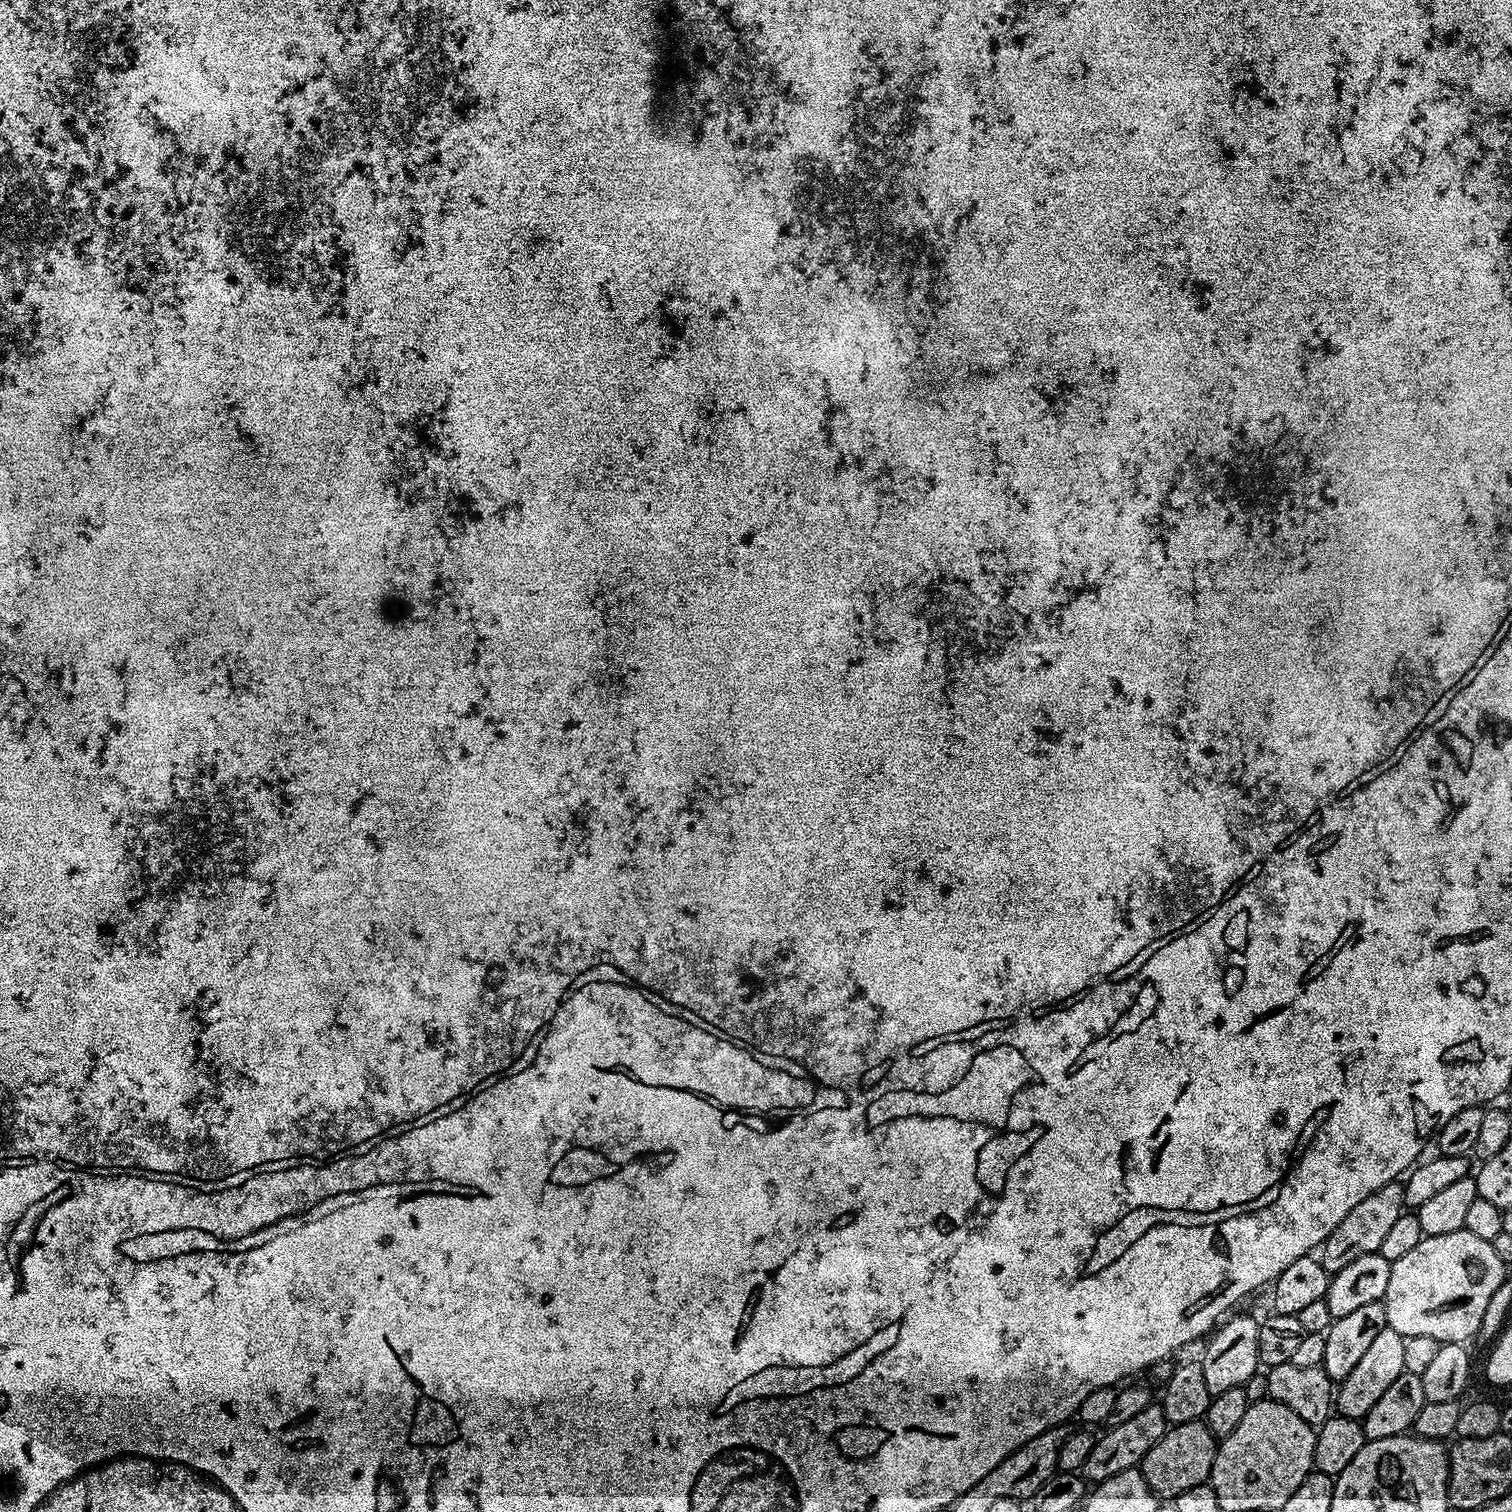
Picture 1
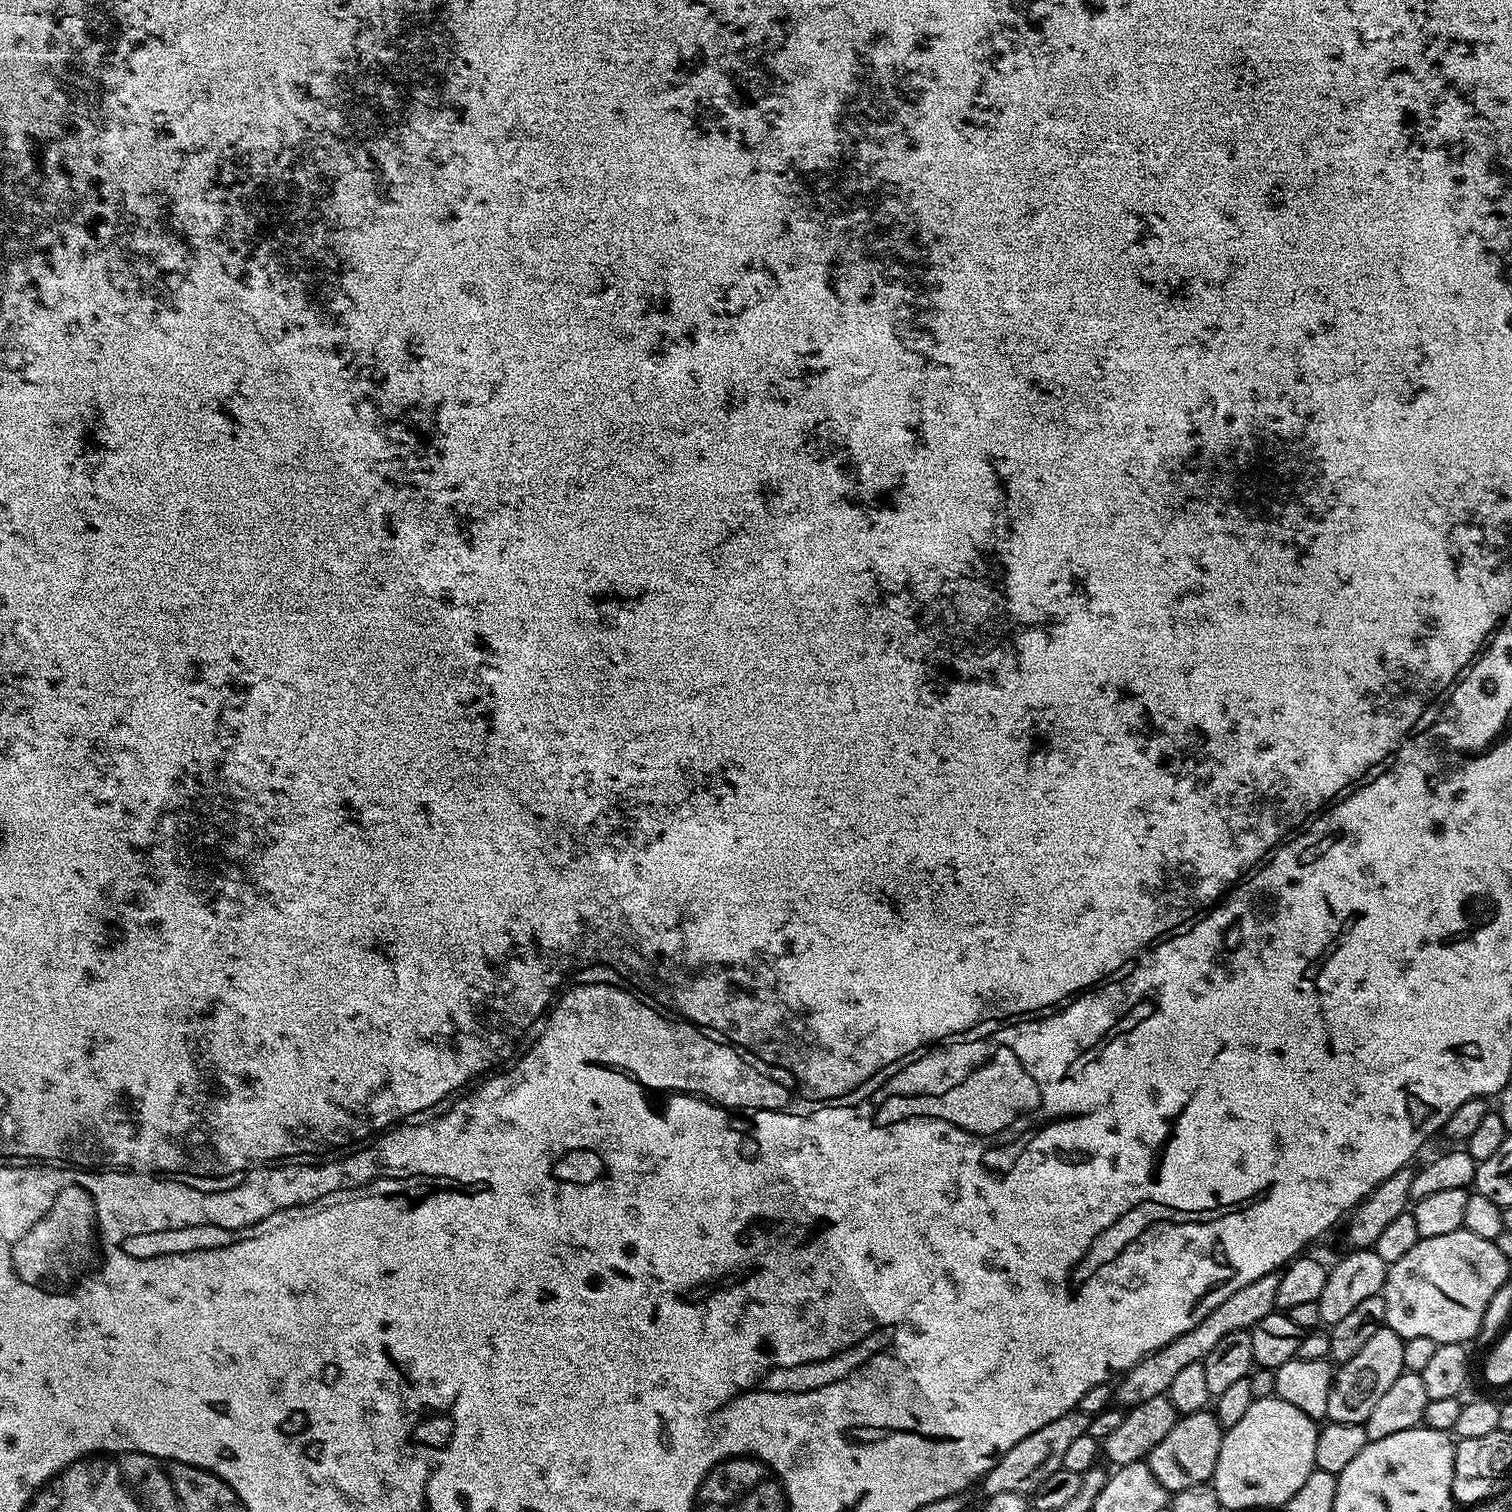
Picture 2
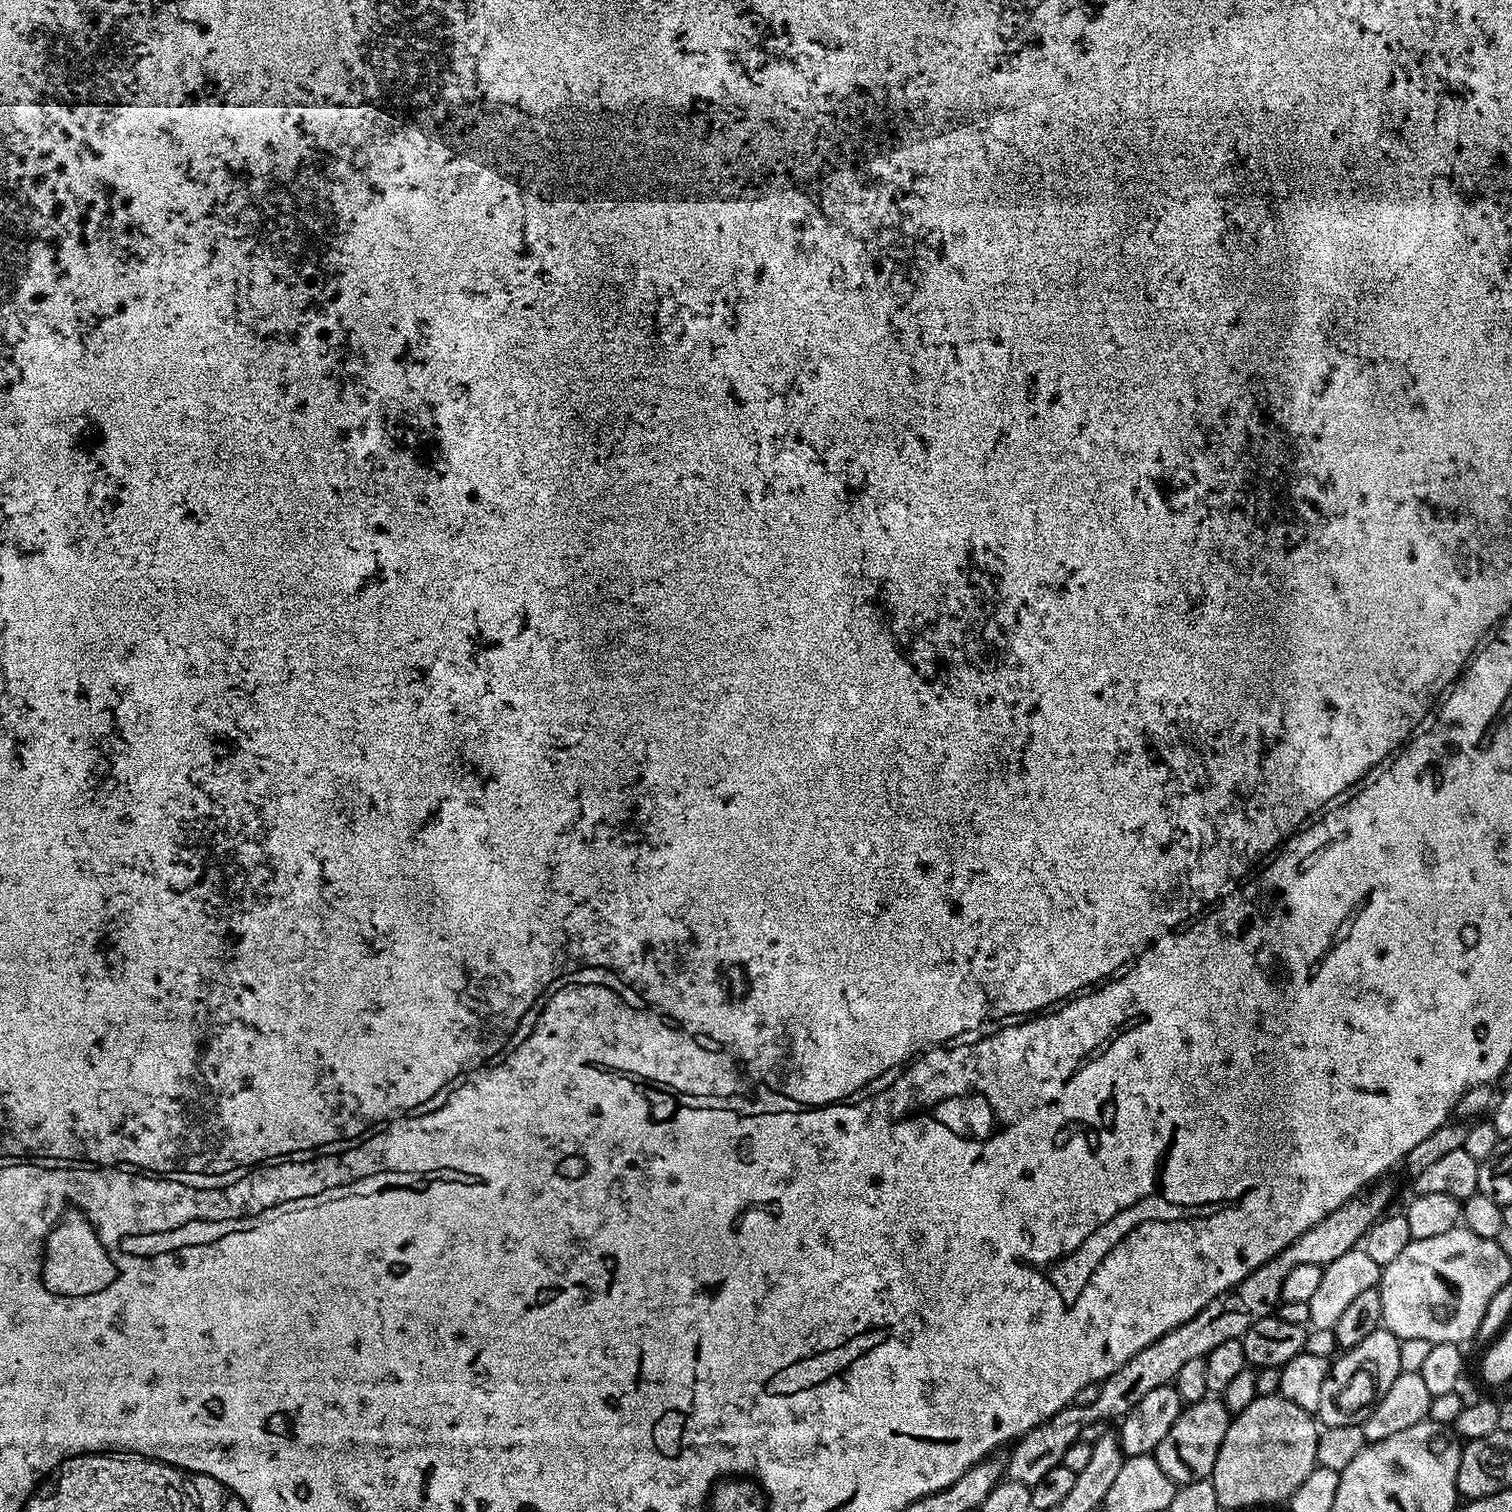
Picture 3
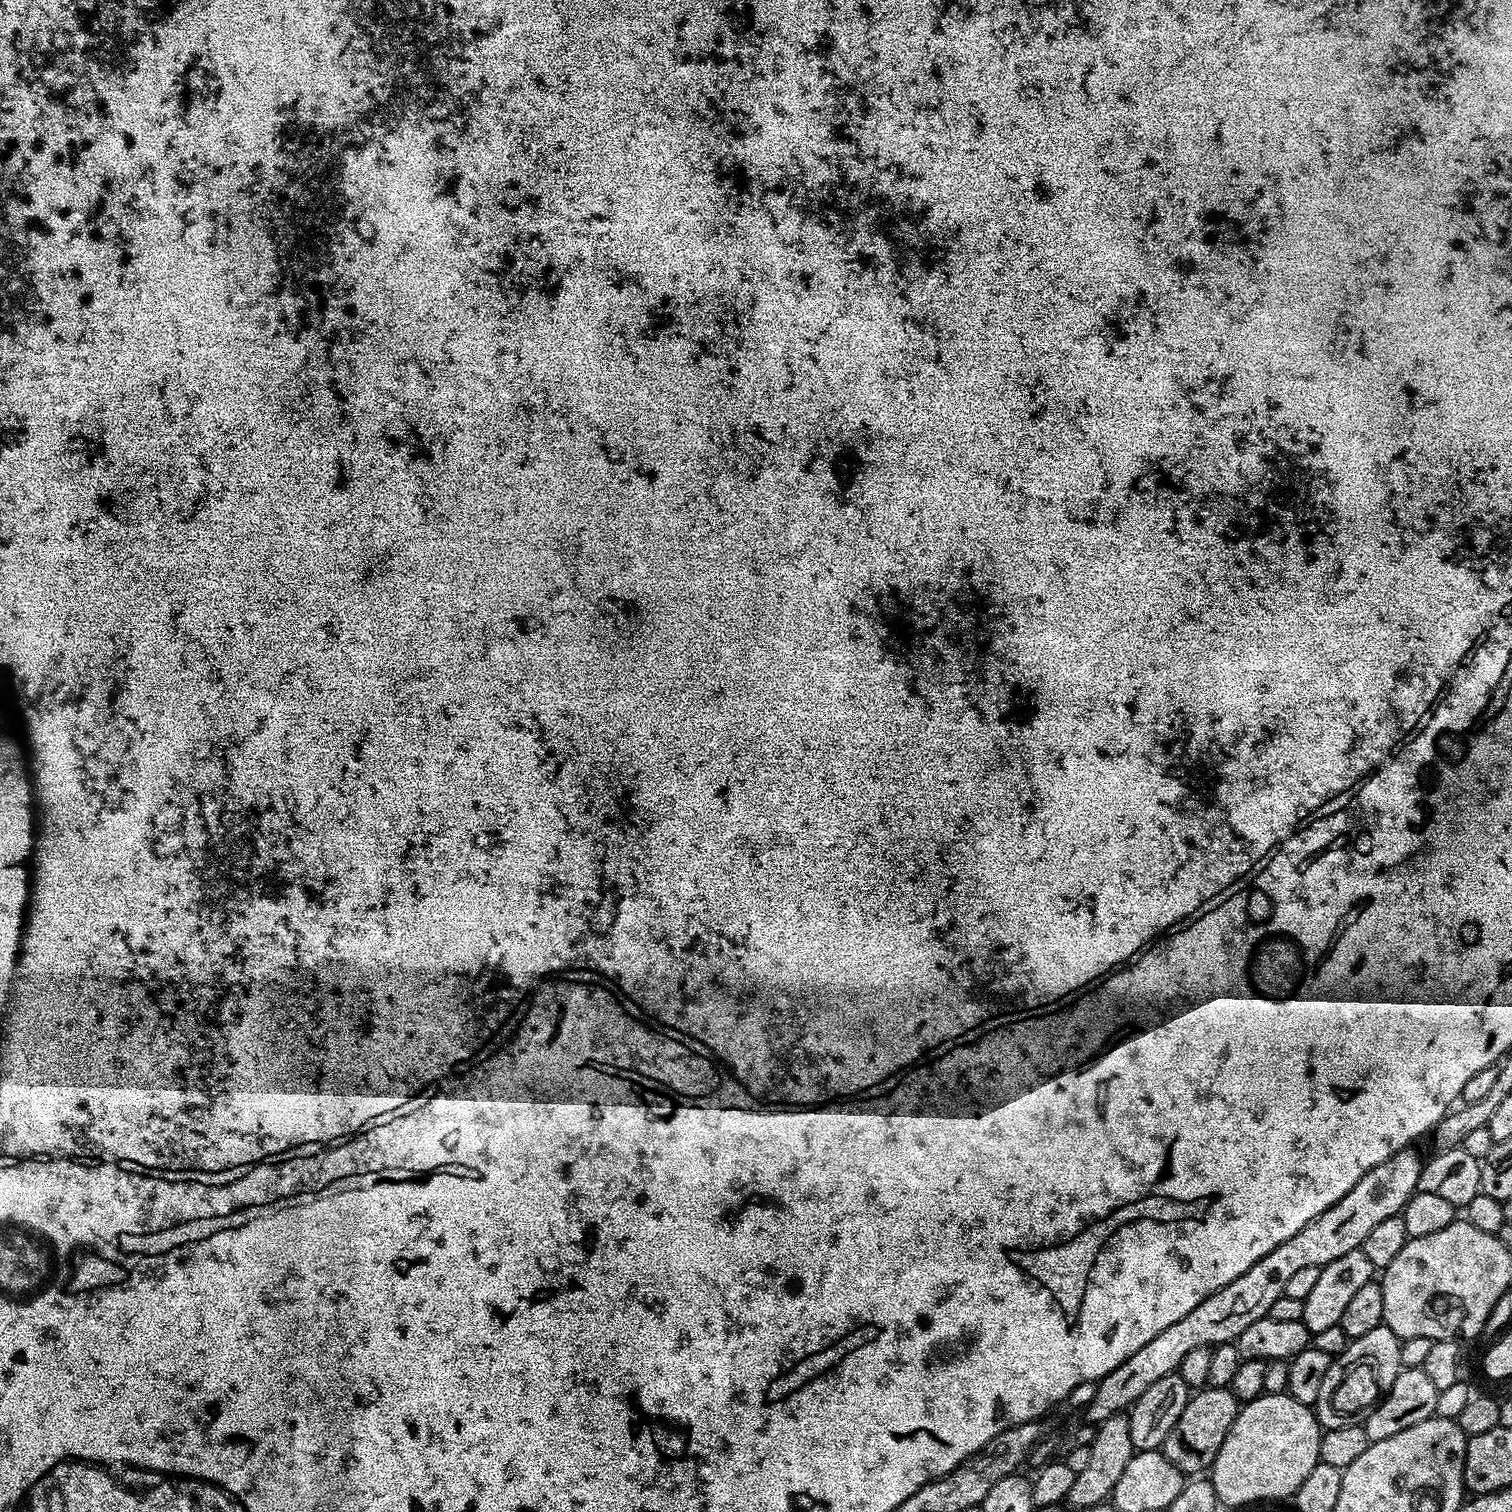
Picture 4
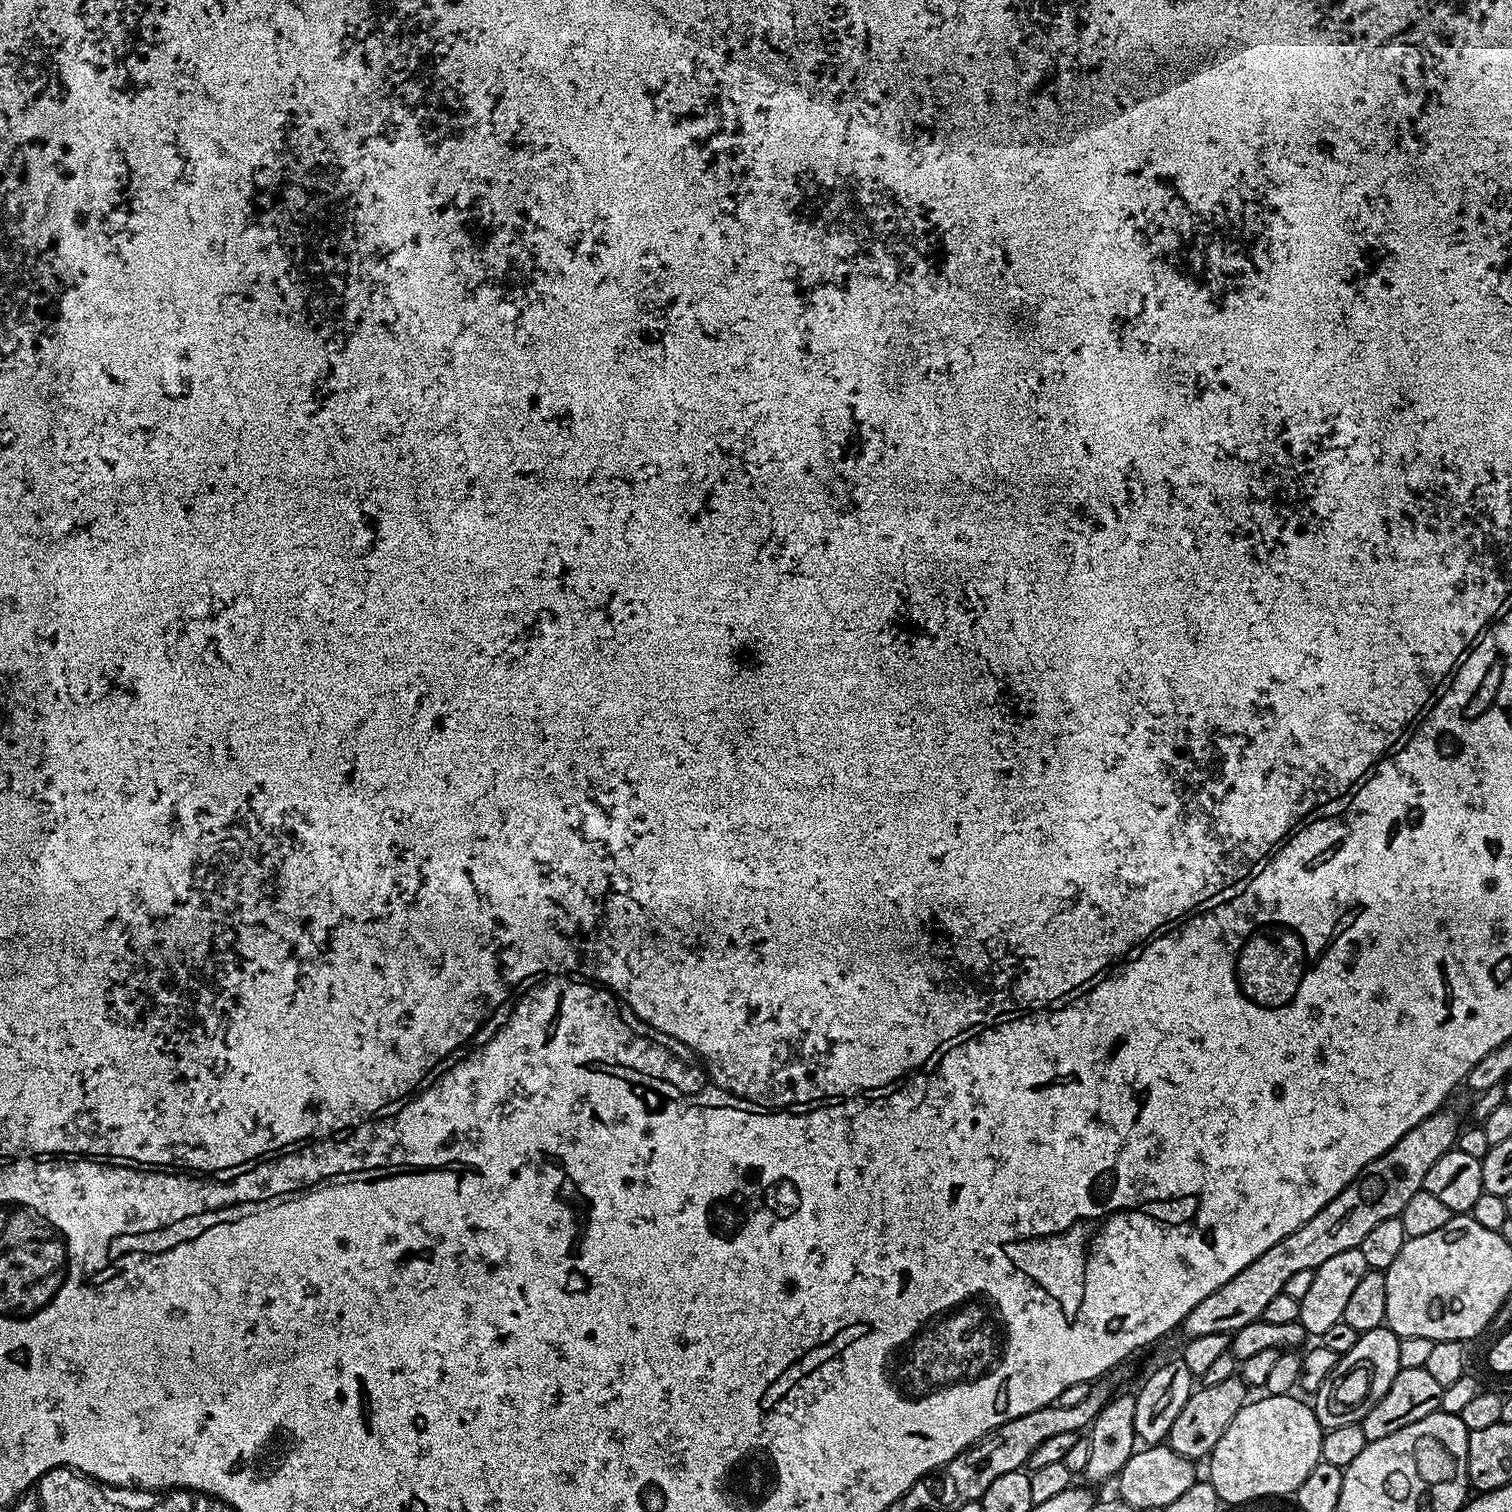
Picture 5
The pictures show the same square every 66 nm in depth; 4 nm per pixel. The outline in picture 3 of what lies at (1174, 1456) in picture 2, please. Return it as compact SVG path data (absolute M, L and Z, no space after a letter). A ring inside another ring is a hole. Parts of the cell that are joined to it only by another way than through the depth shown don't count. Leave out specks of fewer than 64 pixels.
M1212 1394L1181 1407L1174 1426L1170 1426L1166 1438L1158 1442L1154 1453L1166 1478L1170 1478L1178 1486L1209 1479L1214 1470L1214 1462L1218 1462L1218 1450L1222 1450L1226 1430L1232 1425L1232 1418L1233 1413L1228 1411L1223 1399Z

